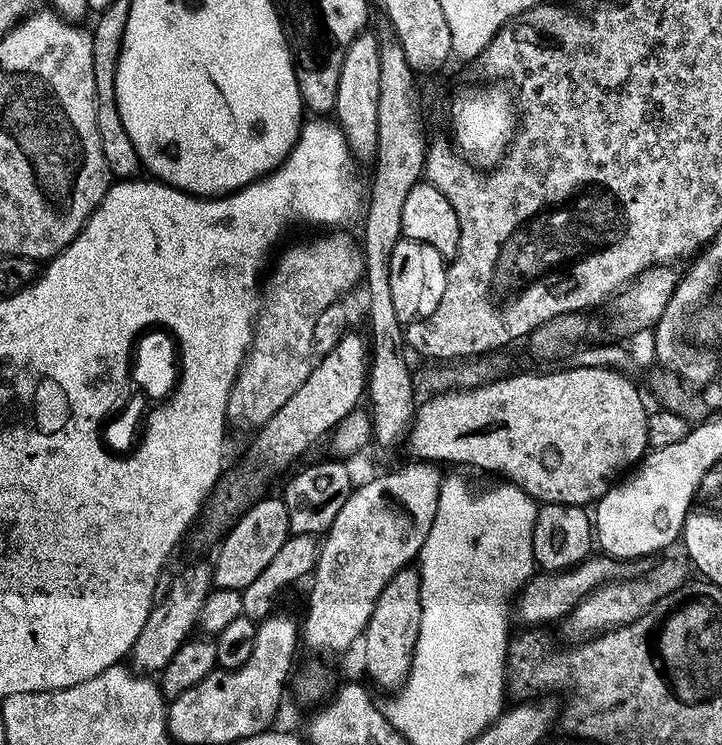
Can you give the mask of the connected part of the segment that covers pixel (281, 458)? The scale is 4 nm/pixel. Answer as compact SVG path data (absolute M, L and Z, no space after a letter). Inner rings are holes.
M349 330L330 354L313 363L310 378L306 378L301 388L279 408L278 414L274 414L274 418L270 418L270 422L263 424L253 435L256 437L252 440L248 457L233 472L225 471L216 481L199 521L200 536L206 543L215 545L227 533L230 525L244 515L254 498L261 495L260 488L267 486L272 474L288 467L291 469L291 464L299 456L306 455L323 436L325 439L338 422L346 418L346 414L357 411L359 404L356 403L366 396L369 367L369 341L365 337L363 340L356 330Z

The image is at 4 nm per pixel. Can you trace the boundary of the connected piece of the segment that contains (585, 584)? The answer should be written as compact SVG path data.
M592 554L571 568L563 571L549 571L547 574L533 575L532 579L520 589L520 616L528 626L544 626L547 620L567 617L580 600L586 598L595 588L609 581L620 581L643 576L646 565L643 559L616 559L605 554Z

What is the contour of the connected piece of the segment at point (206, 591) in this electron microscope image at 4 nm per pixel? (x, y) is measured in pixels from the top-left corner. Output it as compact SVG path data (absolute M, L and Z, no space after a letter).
M211 563L188 564L181 572L175 573L166 598L153 603L150 614L146 618L146 626L142 626L138 638L134 638L134 646L130 653L130 667L133 672L159 674L164 669L166 662L170 662L170 658L174 658L174 653L193 633L191 630L192 628L194 630L197 625L202 606L213 590Z

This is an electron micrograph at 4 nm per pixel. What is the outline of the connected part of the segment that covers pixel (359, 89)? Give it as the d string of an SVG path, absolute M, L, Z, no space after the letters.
M365 30L350 42L342 60L342 75L338 78L338 98L334 119L344 129L348 147L357 157L376 155L378 142L378 90L382 86L382 65L378 58L376 33Z

